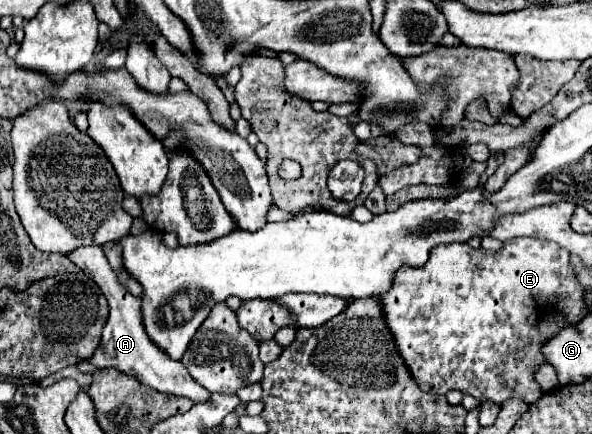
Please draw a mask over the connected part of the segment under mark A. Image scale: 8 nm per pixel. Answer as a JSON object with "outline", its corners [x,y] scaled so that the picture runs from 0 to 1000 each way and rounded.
{"outline":[[[150,565],[150,569],[133,569],[127,578],[120,578],[113,588],[127,611],[133,611],[154,643],[160,643],[160,652],[167,652],[167,661],[174,666],[174,675],[181,680],[184,694],[184,735],[181,749],[174,753],[174,776],[171,790],[164,800],[164,809],[144,827],[147,836],[154,836],[164,850],[177,850],[177,846],[194,846],[215,864],[228,864],[238,882],[272,901],[272,906],[289,906],[289,910],[309,910],[326,919],[329,929],[340,929],[343,919],[350,919],[350,910],[356,910],[350,896],[336,892],[336,882],[329,882],[329,873],[319,864],[316,846],[309,846],[306,832],[289,827],[279,809],[272,809],[248,772],[245,749],[242,749],[242,717],[238,717],[238,694],[231,684],[225,684],[198,643],[194,624],[188,620],[174,574],[167,565]]]}

